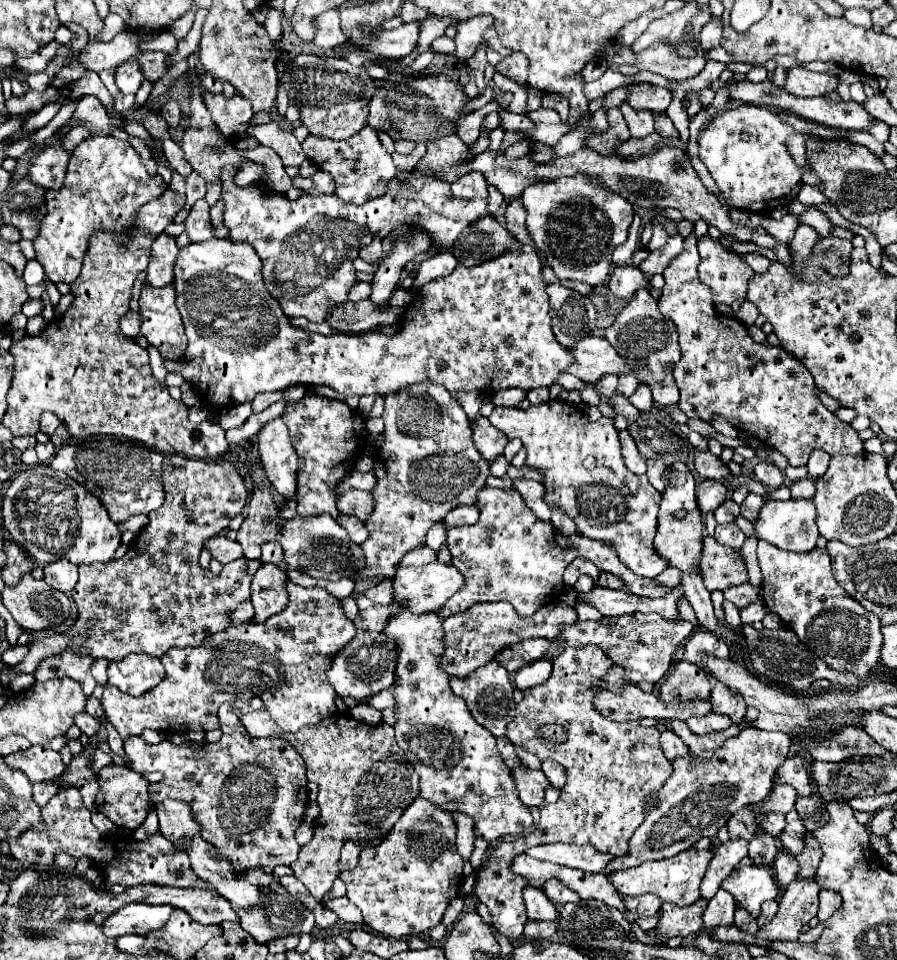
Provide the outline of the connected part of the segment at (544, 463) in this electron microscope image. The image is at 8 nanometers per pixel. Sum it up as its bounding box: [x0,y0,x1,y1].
[490,402,670,578]

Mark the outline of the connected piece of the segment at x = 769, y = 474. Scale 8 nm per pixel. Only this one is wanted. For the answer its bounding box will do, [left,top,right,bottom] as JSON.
[754,462,784,488]

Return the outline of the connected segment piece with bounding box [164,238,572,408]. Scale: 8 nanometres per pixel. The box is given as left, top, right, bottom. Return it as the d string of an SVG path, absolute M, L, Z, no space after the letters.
M228 238L196 242L180 250L174 268L176 304L188 336L188 348L180 362L164 360L164 368L190 382L212 408L252 402L260 392L276 392L296 384L328 386L342 396L384 396L420 380L442 384L452 396L456 396L458 390L474 388L492 394L506 388L550 387L564 368L572 364L572 356L552 334L548 294L540 268L542 262L536 252L522 244L522 254L518 256L502 254L474 268L458 264L450 276L428 282L406 308L402 328L396 336L384 336L378 330L322 336L292 326L280 302L266 290L262 262L248 242L232 242Z

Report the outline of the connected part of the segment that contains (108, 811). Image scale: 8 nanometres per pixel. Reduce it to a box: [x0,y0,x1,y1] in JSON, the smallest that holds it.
[96,766,148,830]

